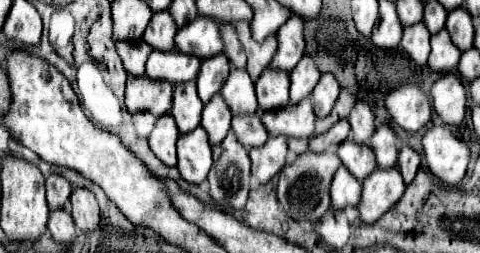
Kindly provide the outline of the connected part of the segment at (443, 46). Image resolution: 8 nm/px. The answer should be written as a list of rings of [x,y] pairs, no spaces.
[[[447,29],[435,33],[431,37],[431,55],[429,55],[429,67],[433,71],[453,71],[459,65],[461,51],[451,41],[451,35]]]

